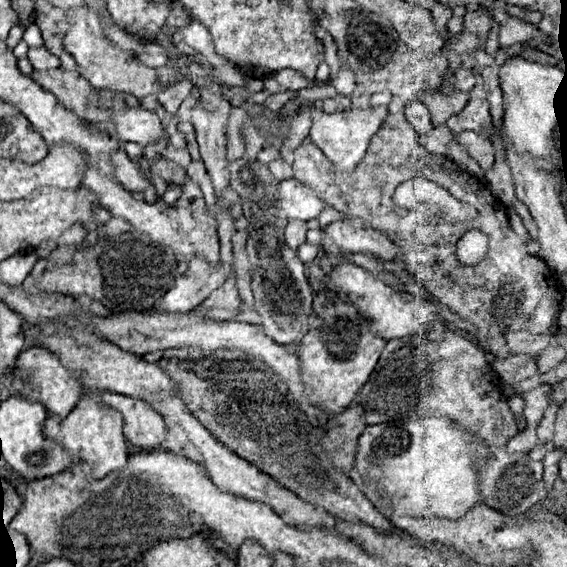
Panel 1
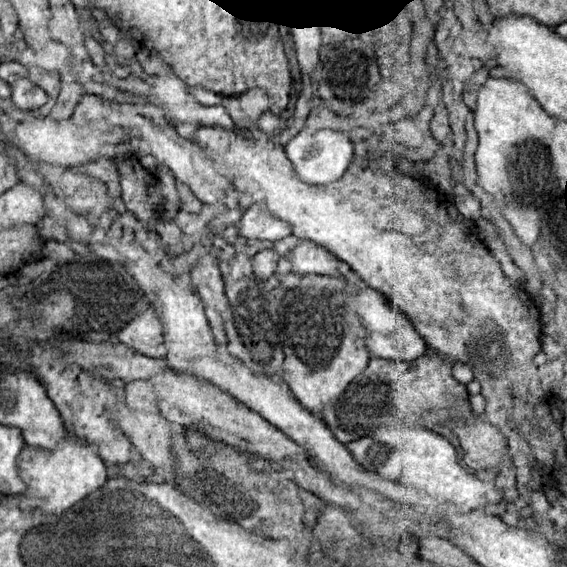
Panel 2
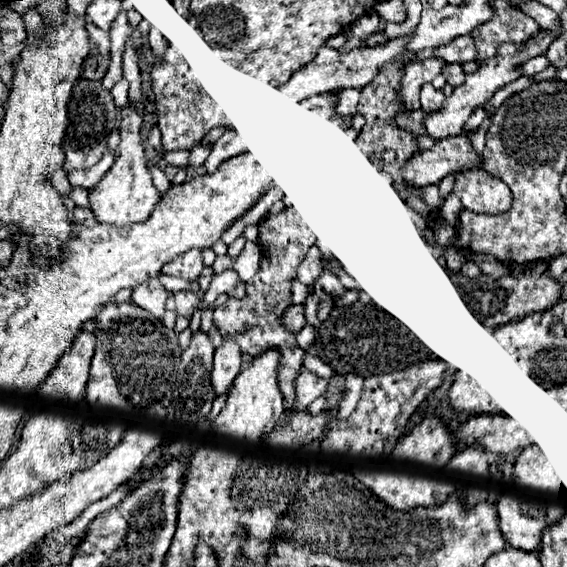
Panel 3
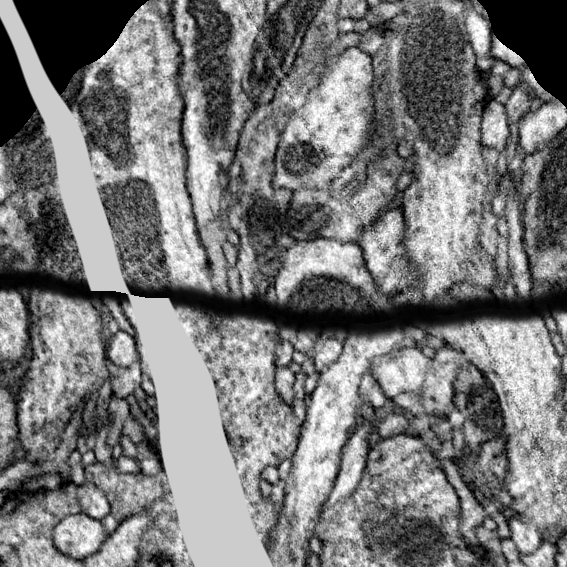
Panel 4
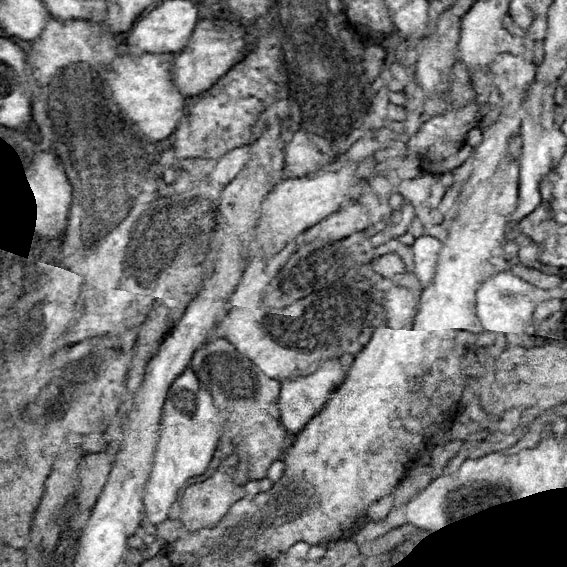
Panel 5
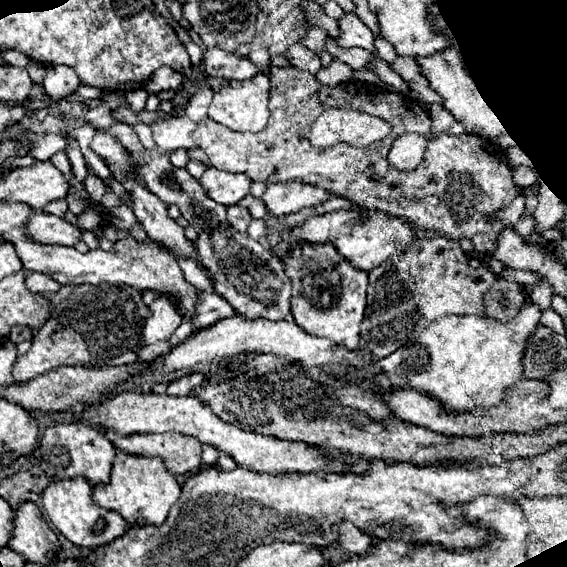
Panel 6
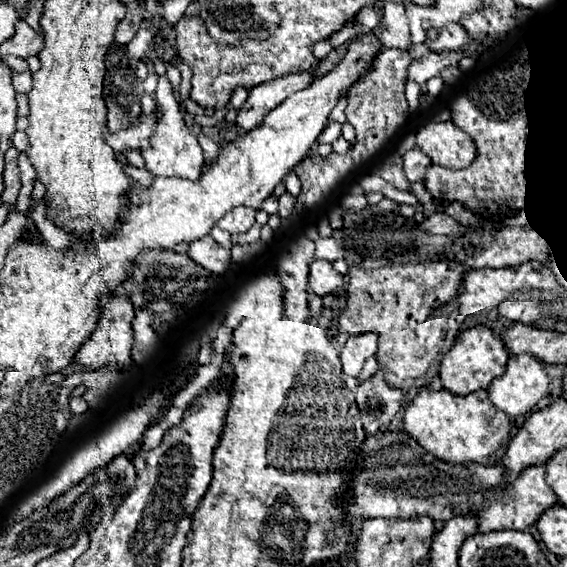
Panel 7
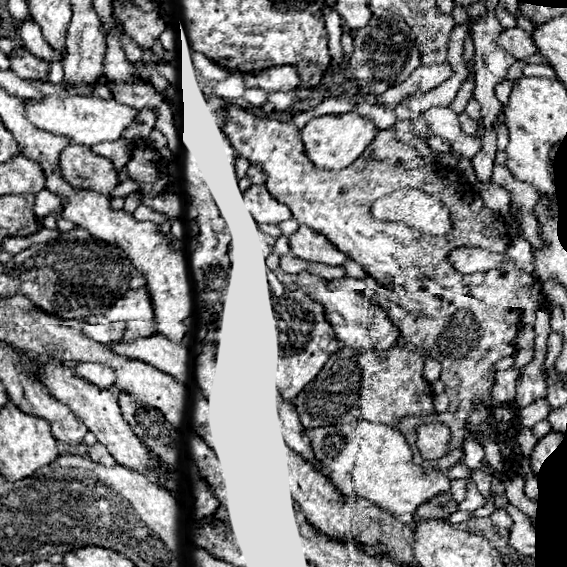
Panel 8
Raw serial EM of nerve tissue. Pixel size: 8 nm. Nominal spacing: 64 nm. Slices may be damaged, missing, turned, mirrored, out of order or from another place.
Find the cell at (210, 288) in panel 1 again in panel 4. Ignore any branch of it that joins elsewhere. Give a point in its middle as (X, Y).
(122, 349)

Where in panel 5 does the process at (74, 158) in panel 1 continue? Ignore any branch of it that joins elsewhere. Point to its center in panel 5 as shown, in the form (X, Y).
(409, 12)

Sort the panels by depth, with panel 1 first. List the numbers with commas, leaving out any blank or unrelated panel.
1, 6, 8, 2, 5, 3, 7, 4

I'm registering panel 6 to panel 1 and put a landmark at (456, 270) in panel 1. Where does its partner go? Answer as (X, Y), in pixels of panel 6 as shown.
(400, 178)

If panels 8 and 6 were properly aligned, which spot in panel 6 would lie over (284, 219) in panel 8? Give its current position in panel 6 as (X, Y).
(247, 190)

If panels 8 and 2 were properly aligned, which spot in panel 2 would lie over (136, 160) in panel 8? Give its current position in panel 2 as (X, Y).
(128, 180)

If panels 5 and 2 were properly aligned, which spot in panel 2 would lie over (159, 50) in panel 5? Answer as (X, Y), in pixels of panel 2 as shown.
(18, 463)

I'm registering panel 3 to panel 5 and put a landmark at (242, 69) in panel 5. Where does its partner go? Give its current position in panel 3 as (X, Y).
(400, 420)

